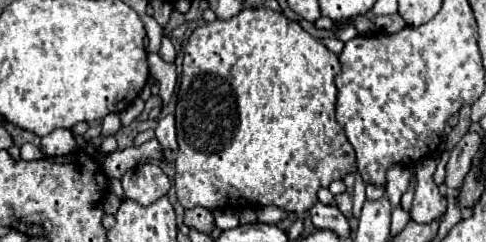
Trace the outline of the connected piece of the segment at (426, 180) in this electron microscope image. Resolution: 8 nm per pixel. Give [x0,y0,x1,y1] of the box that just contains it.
[411,157,447,223]

